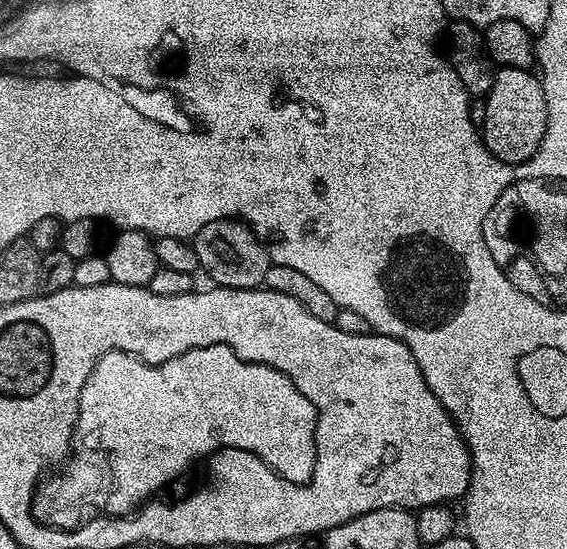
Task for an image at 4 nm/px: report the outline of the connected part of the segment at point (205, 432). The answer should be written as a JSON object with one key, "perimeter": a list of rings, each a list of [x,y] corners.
{"perimeter":[[[224,344],[201,346],[161,364],[145,362],[123,350],[113,350],[100,356],[94,367],[98,370],[98,378],[90,382],[90,390],[102,390],[102,374],[106,374],[106,390],[122,390],[122,438],[118,438],[118,430],[106,434],[106,438],[94,434],[94,430],[102,430],[102,426],[94,426],[94,418],[90,418],[82,454],[78,454],[78,458],[68,458],[65,465],[51,473],[34,492],[30,511],[34,519],[45,526],[75,530],[95,516],[131,513],[151,501],[157,490],[176,481],[193,462],[201,463],[224,448],[255,451],[264,464],[298,486],[305,486],[319,469],[320,454],[314,451],[318,438],[318,410],[312,400],[308,400],[284,372],[244,360]]]}

